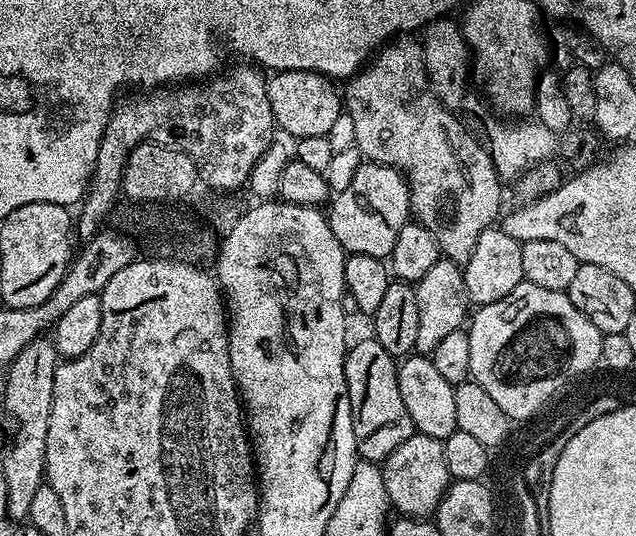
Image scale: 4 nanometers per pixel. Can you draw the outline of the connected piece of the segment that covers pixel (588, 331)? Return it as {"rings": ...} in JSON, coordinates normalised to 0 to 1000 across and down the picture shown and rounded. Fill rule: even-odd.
{"rings":[[[827,524],[818,526],[810,537],[810,545],[803,545],[803,552],[791,552],[791,560],[778,560],[775,567],[748,573],[736,595],[734,621],[741,642],[741,687],[737,696],[742,711],[753,715],[778,746],[778,754],[785,754],[785,761],[791,761],[791,769],[797,769],[800,780],[807,772],[829,772],[832,776],[832,765],[838,765],[838,757],[844,757],[844,750],[851,750],[851,743],[857,743],[857,735],[868,741],[876,713],[882,715],[898,698],[912,705],[925,700],[921,698],[925,690],[932,681],[937,679],[939,683],[945,675],[945,616],[936,612],[936,604],[929,604],[929,597],[923,597],[923,590],[917,590],[917,582],[910,582],[910,575],[904,575],[904,567],[898,567],[893,547],[887,541],[847,537],[847,530],[835,530]]]}

